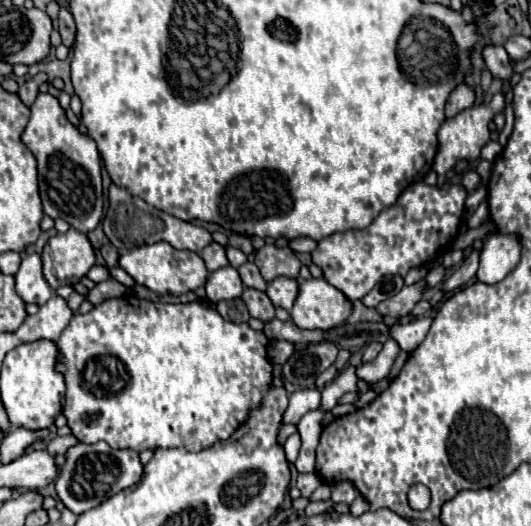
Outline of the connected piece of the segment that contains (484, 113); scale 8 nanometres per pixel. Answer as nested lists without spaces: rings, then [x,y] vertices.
[[[496,93],[492,97],[490,105],[474,105],[468,107],[464,111],[460,111],[456,117],[446,119],[440,129],[438,129],[438,147],[436,157],[434,159],[434,171],[438,175],[437,186],[442,187],[446,183],[446,174],[448,169],[452,169],[456,165],[458,159],[478,159],[480,157],[480,149],[488,143],[490,139],[490,129],[488,123],[492,121],[494,113],[504,109],[504,95]]]

